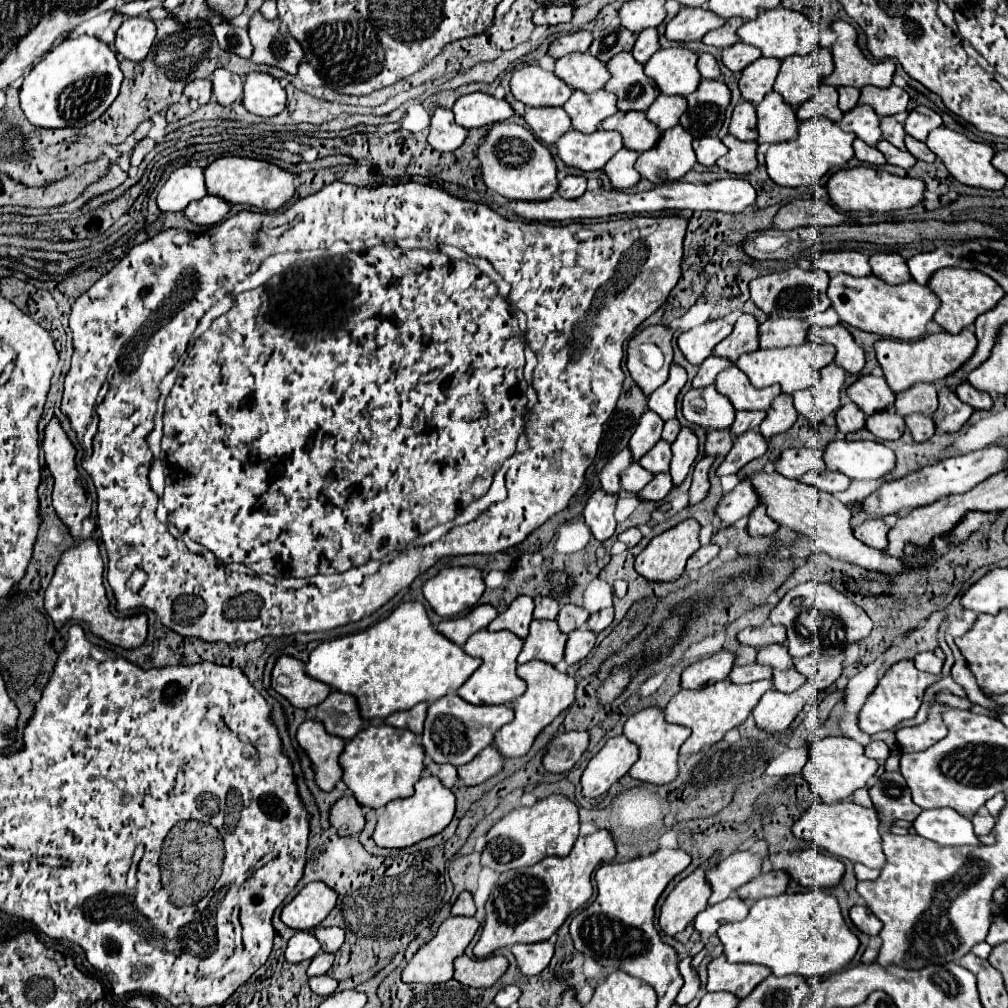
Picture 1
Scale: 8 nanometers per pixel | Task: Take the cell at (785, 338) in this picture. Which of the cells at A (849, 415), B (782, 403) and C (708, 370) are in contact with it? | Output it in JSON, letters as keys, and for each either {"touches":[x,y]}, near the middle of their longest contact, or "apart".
{"A":"apart","B":"apart","C":"apart"}

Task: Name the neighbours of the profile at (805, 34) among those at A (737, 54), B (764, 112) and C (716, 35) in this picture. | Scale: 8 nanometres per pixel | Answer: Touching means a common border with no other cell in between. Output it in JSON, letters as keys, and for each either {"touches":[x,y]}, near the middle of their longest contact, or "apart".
{"A":{"touches":[752,45]},"B":"apart","C":{"touches":[737,30]}}

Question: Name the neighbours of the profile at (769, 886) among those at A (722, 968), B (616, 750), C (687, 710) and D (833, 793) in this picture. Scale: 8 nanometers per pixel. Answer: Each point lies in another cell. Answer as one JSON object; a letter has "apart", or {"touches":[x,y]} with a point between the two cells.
{"A":"apart","B":"apart","C":"apart","D":"apart"}

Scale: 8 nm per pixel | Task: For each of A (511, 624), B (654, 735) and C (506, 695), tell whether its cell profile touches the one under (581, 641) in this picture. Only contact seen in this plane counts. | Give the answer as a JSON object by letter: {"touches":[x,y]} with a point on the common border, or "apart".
{"A":"apart","B":"apart","C":"apart"}

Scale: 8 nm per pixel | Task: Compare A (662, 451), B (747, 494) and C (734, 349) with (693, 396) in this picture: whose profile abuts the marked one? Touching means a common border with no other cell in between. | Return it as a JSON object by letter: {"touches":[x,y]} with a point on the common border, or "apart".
{"A":"apart","B":"apart","C":"apart"}

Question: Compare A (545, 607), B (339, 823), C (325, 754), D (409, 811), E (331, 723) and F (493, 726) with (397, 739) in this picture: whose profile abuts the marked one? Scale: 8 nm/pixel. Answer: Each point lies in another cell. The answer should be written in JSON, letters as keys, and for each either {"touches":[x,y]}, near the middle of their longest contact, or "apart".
{"A":"apart","B":{"touches":[356,799]},"C":{"touches":[339,760]},"D":{"touches":[402,797]},"E":{"touches":[354,735]},"F":{"touches":[422,746]}}

